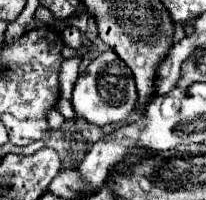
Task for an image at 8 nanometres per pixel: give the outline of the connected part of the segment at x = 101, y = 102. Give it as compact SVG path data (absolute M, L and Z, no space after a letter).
M110 49L102 55L98 55L84 73L80 73L74 91L72 91L72 107L74 111L84 117L88 123L96 123L96 125L110 125L110 123L120 123L120 121L128 121L130 113L136 105L138 93L136 93L136 85L134 79L128 79L128 67L124 65L124 61Z

